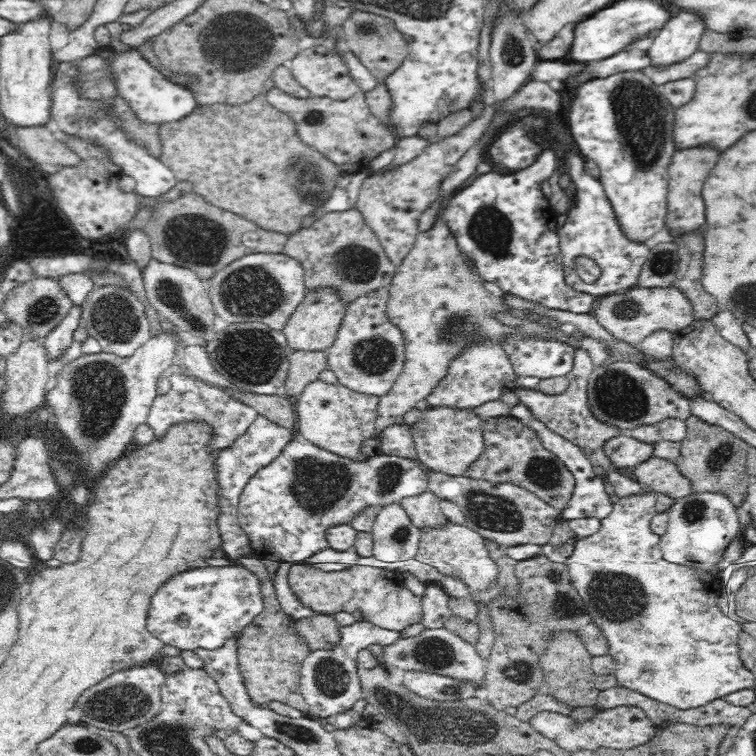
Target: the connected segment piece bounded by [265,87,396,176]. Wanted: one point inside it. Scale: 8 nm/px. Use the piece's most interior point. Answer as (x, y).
(346, 131)

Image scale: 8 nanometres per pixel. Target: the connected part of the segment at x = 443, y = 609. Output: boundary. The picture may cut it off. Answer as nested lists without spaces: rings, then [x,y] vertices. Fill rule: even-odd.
[[[439,582],[425,583],[422,597],[424,616],[421,624],[424,628],[442,628],[450,617],[454,617],[452,609],[449,607],[449,600],[453,597],[448,594],[443,584]]]

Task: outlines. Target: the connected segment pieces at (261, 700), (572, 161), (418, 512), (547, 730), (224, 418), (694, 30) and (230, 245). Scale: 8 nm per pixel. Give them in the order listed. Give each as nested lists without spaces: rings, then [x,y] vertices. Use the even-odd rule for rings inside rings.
[[[242,557],[238,564],[251,569],[259,577],[261,595],[263,598],[262,612],[244,627],[237,642],[237,656],[239,672],[244,678],[244,685],[251,702],[255,705],[268,707],[273,701],[284,703],[299,710],[304,717],[313,717],[308,703],[304,701],[300,693],[300,670],[307,656],[312,650],[306,639],[297,632],[295,622],[289,614],[284,613],[276,597],[272,578],[270,578],[266,565],[260,561],[260,557]]]
[[[568,146],[564,158],[564,168],[572,177],[572,184],[576,184],[578,192],[575,192],[576,204],[568,214],[568,222],[557,229],[557,235],[560,236],[560,249],[562,263],[564,265],[566,284],[581,293],[594,295],[595,297],[622,293],[622,290],[630,289],[636,286],[639,274],[651,248],[644,245],[643,242],[634,242],[626,236],[619,222],[616,221],[615,210],[608,201],[605,191],[602,190],[600,182],[594,182],[594,177],[588,174],[585,162],[586,158],[580,156],[575,148]],[[578,256],[587,256],[596,260],[600,266],[602,274],[600,279],[593,284],[587,284],[577,275],[575,259]]]
[[[431,490],[418,496],[404,497],[401,504],[411,517],[412,522],[420,529],[437,529],[441,525],[452,523],[443,513],[438,498]]]
[[[619,706],[600,709],[593,718],[585,722],[575,722],[570,715],[544,710],[530,718],[528,724],[536,733],[554,741],[560,748],[573,754],[579,750],[597,751],[601,748],[622,750],[623,748],[639,747],[651,741],[661,729],[652,719],[636,706]]]
[[[180,372],[167,375],[171,381],[171,389],[154,399],[147,418],[147,423],[153,428],[156,436],[164,437],[170,427],[180,422],[207,422],[214,429],[210,448],[214,449],[215,454],[219,454],[221,450],[228,448],[239,436],[242,436],[259,415],[255,408],[234,399],[226,391],[206,383],[201,378]]]
[[[692,12],[677,13],[653,40],[647,51],[654,66],[668,66],[687,59],[699,50],[702,35],[708,30],[701,18]]]
[[[194,192],[185,193],[176,200],[163,200],[160,202],[160,212],[151,214],[152,219],[145,233],[152,242],[153,259],[192,268],[203,281],[248,254],[283,253],[289,238],[289,235],[264,230],[238,213],[213,206]]]

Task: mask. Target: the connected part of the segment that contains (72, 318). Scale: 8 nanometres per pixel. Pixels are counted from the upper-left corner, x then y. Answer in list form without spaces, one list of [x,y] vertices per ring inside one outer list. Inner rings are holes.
[[[73,304],[71,312],[43,339],[44,353],[46,360],[50,361],[51,368],[57,368],[59,365],[53,365],[53,362],[72,344],[74,332],[82,325],[84,312],[81,305]]]

